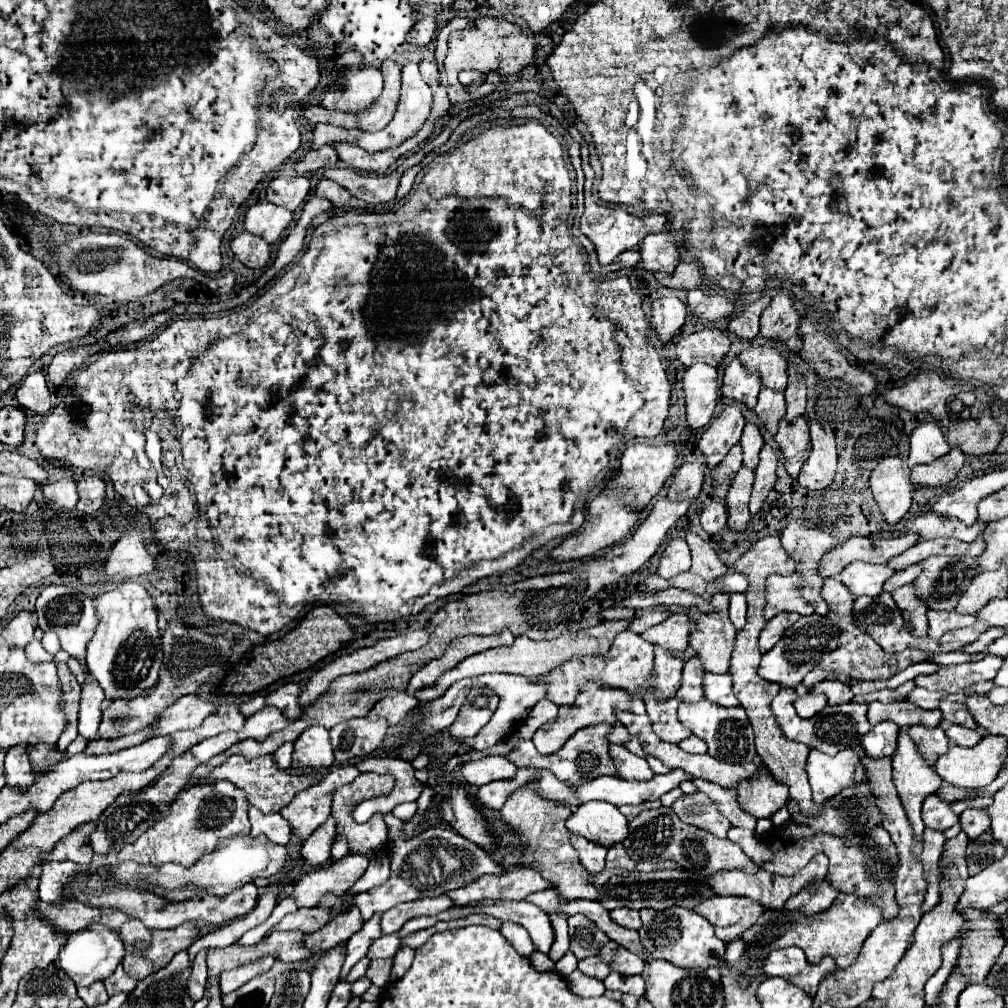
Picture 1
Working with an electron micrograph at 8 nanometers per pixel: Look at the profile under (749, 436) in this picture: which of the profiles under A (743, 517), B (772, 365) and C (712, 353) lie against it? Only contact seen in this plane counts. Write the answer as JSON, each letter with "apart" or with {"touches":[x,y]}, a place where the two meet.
{"A":{"touches":[747,467]},"B":"apart","C":"apart"}

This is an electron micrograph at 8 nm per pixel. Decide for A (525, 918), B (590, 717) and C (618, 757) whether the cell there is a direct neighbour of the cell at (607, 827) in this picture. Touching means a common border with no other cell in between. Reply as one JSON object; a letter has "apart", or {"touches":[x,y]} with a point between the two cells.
{"A":"apart","B":"apart","C":"apart"}

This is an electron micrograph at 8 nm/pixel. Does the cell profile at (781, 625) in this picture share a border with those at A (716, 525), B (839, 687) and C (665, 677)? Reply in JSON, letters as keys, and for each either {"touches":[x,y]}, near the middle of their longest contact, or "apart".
{"A":"apart","B":"apart","C":"apart"}

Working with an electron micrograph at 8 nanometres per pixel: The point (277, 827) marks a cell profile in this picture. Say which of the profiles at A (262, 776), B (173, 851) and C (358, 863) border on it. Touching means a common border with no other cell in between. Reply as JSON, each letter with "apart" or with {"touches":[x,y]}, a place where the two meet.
{"A":{"touches":[263,812]},"B":{"touches":[249,819]},"C":"apart"}

